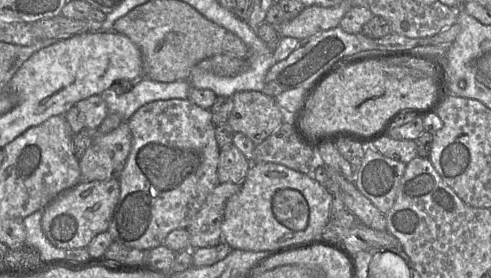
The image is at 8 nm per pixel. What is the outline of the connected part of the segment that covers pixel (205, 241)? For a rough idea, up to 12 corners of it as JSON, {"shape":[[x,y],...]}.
{"shape":[[219,183],[187,227],[191,249],[222,241],[227,201],[241,184]]}

